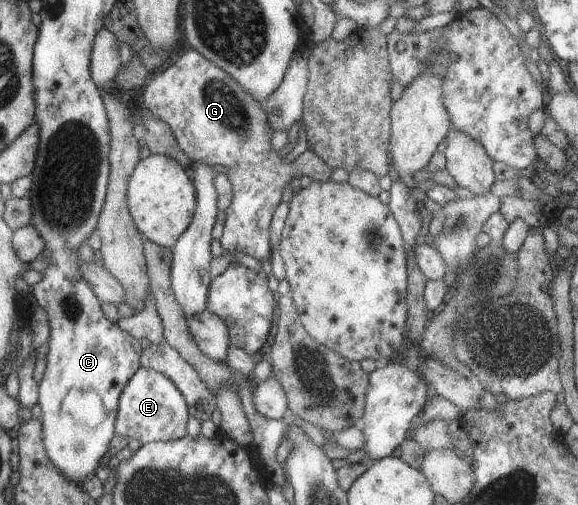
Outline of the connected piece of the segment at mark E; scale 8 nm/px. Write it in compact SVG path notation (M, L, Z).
M139 367L123 385L119 394L114 422L114 434L136 440L144 445L150 442L174 441L186 435L188 410L177 387L160 372Z

